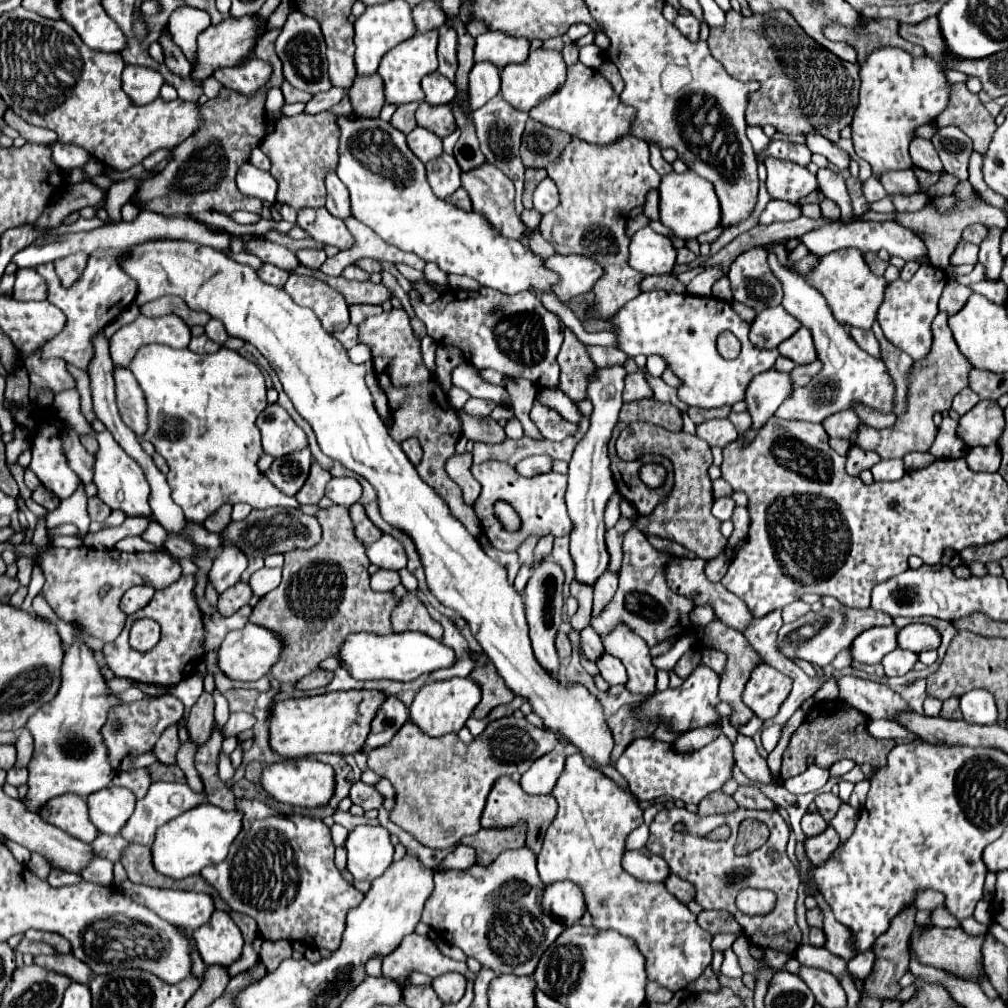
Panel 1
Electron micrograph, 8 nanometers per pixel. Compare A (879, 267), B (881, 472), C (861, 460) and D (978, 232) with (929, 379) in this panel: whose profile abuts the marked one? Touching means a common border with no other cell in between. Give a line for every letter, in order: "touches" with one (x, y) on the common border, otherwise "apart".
A: apart
B: touches (892, 457)
C: touches (867, 450)
D: apart

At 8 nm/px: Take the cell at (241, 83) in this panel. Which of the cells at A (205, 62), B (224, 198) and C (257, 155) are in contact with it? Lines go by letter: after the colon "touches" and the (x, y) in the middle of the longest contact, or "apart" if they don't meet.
A: touches (223, 68)
B: touches (261, 86)
C: apart

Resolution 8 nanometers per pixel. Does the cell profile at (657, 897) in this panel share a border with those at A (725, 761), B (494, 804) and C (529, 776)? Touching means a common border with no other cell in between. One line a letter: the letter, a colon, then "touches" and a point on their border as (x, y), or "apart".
A: touches (634, 794)
B: touches (550, 823)
C: touches (559, 776)

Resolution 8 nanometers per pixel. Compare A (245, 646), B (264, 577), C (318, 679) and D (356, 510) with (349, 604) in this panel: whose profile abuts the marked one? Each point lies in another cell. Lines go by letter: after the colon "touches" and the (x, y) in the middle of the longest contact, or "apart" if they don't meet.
A: touches (276, 636)
B: touches (277, 586)
C: touches (304, 676)
D: touches (353, 529)

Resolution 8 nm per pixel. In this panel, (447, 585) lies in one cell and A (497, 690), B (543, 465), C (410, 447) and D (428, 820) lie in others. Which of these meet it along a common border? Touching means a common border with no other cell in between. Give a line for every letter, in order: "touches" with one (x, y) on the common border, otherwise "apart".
A: touches (501, 677)
B: apart
C: touches (406, 455)
D: touches (551, 731)

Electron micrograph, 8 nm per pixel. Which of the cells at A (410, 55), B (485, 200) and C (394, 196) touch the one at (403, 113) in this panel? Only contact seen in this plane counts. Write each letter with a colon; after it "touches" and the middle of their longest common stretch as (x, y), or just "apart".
A: touches (409, 102)
B: apart
C: touches (397, 128)

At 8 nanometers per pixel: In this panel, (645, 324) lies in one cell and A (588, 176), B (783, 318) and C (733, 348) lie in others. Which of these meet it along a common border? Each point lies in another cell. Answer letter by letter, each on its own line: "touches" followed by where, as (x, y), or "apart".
A: touches (622, 306)
B: touches (754, 344)
C: touches (736, 338)

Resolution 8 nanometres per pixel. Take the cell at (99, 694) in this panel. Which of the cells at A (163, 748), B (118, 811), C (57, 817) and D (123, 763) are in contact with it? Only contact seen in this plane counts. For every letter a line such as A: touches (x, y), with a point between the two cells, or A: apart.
A: apart
B: touches (98, 790)
C: touches (59, 796)
D: touches (103, 740)

